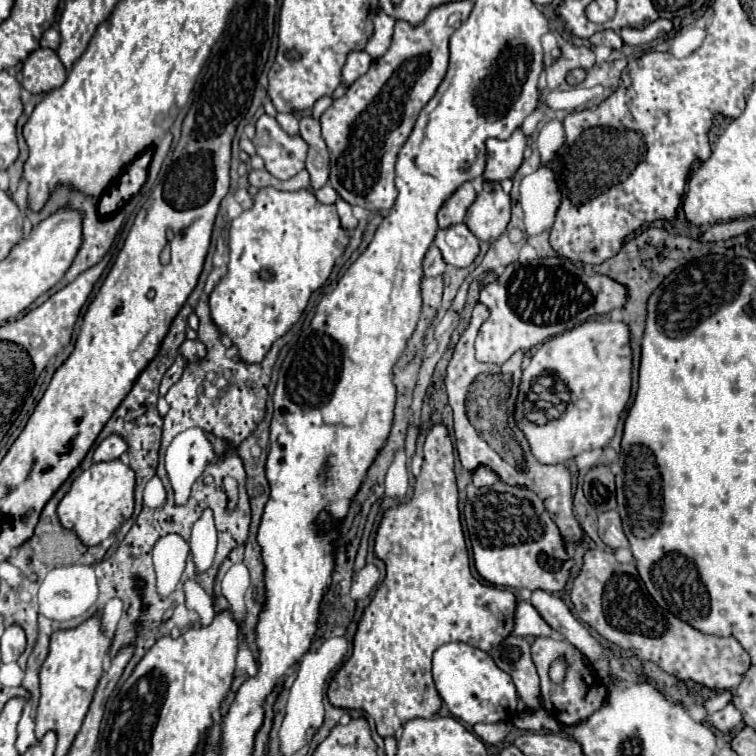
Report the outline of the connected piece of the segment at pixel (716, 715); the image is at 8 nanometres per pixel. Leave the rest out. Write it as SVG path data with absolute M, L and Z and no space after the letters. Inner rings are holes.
M729 702L723 710L713 712L713 714L707 714L703 718L703 724L707 724L709 728L719 730L723 734L731 734L741 724L741 712L733 706L733 702Z

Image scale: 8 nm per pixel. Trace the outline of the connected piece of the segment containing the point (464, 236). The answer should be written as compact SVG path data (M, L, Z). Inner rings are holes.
M465 224L439 230L433 244L441 250L443 260L455 268L471 266L479 254L479 240L469 232Z

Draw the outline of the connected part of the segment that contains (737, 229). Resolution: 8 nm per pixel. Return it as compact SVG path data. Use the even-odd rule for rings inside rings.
M753 218L733 220L733 222L723 222L723 224L719 224L719 226L713 226L713 228L709 228L709 230L701 236L701 240L705 240L705 242L717 242L717 240L727 240L727 238L739 236L739 234L743 234L743 232L747 232L747 230L751 228L749 220L753 220Z

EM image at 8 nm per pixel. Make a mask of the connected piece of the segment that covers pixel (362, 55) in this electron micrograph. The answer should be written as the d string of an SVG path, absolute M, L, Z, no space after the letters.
M351 52L347 56L345 66L343 66L343 74L341 74L343 76L343 84L351 86L355 82L355 78L363 76L369 70L371 62L373 60L371 60L371 56L367 52Z

